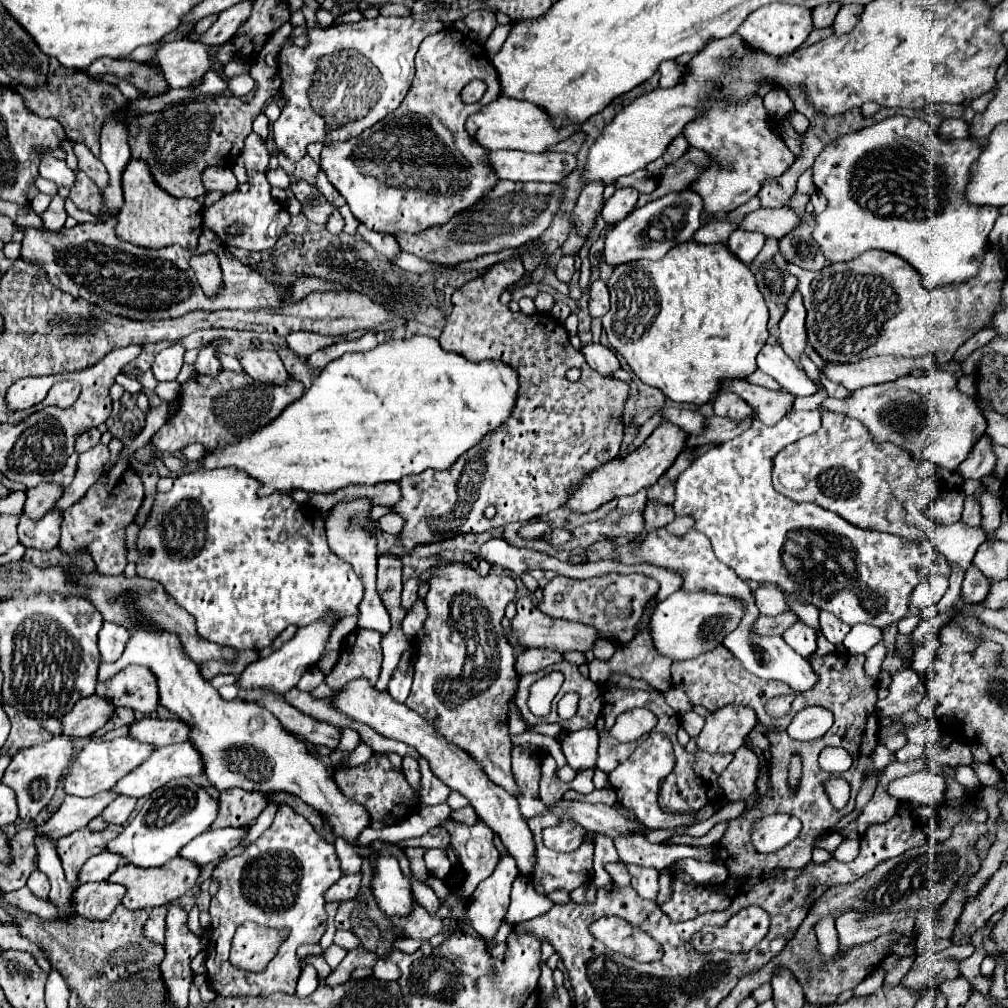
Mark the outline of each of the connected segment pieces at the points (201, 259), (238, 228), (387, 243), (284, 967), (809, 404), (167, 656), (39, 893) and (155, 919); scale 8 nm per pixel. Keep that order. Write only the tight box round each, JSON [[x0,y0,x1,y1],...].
[[193,254,221,296],[203,136,289,250],[359,224,401,258],[205,806,341,996],[793,388,827,410],[97,630,371,844],[27,870,49,900],[143,906,167,946]]

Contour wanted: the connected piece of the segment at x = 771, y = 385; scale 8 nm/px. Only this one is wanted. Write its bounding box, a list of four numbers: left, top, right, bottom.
[749,370,781,390]

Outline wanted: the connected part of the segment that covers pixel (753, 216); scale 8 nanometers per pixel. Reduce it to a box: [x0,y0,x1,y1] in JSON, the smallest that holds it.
[741,208,801,240]

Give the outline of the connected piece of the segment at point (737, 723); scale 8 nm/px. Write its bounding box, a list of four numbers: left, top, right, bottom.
[697,706,757,754]

